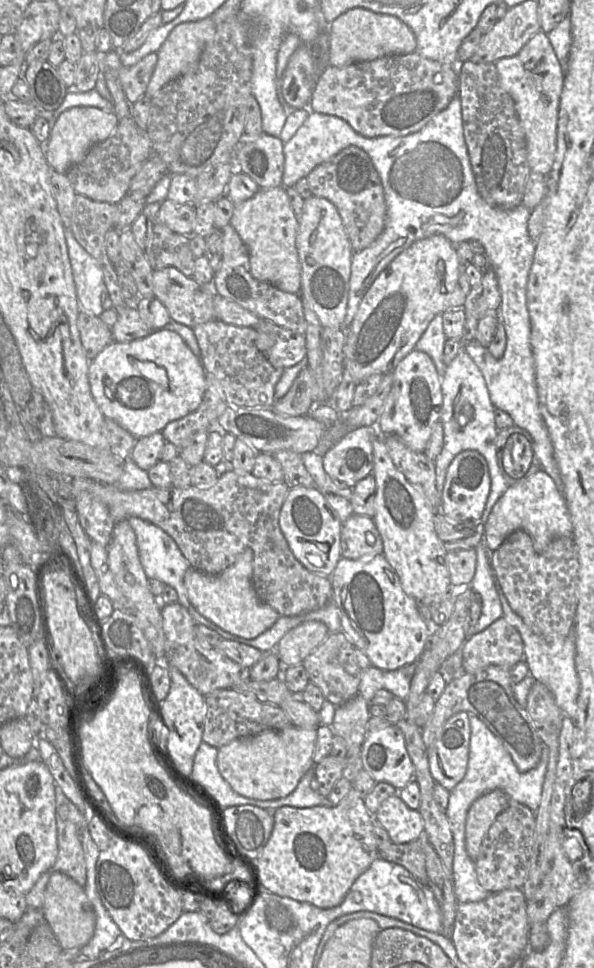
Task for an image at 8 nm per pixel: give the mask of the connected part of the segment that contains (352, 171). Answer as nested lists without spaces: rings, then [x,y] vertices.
[[[356,146],[341,150],[330,160],[318,165],[306,177],[311,193],[329,200],[337,208],[354,252],[369,247],[383,232],[386,221],[386,202],[380,177],[368,154]]]

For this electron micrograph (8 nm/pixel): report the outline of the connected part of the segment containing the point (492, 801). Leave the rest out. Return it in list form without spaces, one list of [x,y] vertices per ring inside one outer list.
[[[495,789],[481,795],[470,806],[466,818],[465,844],[473,861],[477,860],[482,842],[491,825],[509,804],[507,794]]]

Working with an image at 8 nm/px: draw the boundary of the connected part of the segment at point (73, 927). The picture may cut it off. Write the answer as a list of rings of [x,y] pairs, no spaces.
[[[64,873],[51,874],[45,888],[42,913],[63,950],[84,946],[94,934],[95,912],[84,887]]]

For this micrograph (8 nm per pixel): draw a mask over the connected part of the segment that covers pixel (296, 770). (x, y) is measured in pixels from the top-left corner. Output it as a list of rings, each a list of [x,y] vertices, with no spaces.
[[[286,726],[266,729],[244,738],[238,738],[218,748],[217,767],[221,776],[241,796],[255,800],[276,800],[291,794],[303,775],[315,763],[313,753],[317,729]]]

